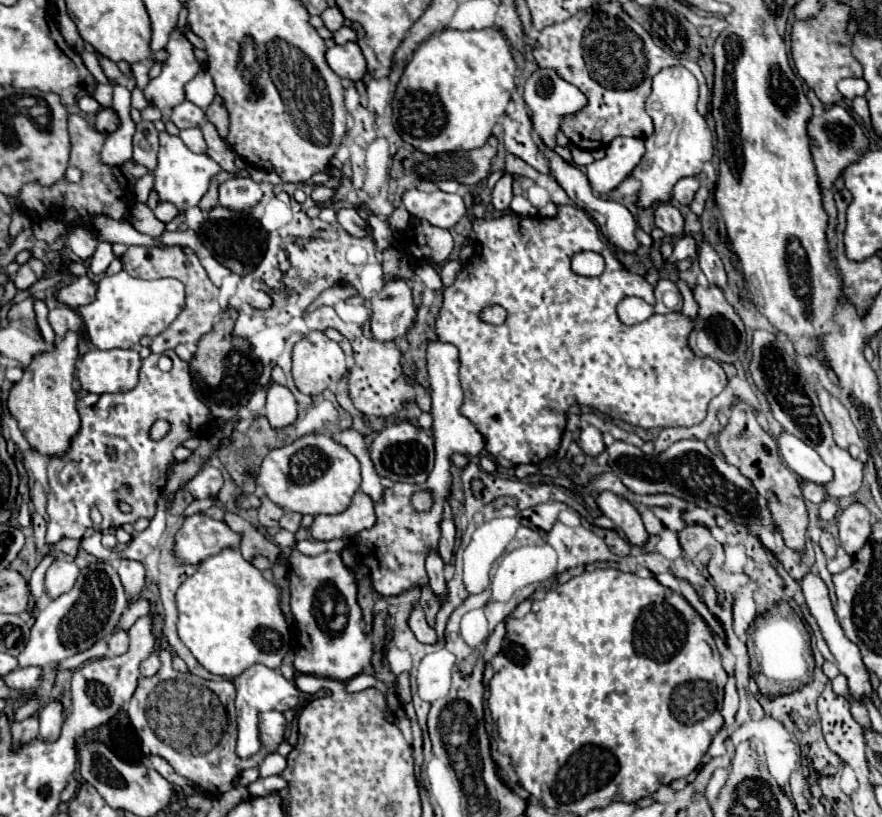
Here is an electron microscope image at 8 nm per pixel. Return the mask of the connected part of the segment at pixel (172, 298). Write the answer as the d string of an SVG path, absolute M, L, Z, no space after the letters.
M128 272L104 276L98 284L98 294L92 304L78 306L84 320L86 336L98 350L136 348L142 336L158 336L184 310L184 284L176 278L140 280Z

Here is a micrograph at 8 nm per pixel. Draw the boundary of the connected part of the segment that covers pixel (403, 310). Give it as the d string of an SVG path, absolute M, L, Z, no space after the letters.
M388 280L372 300L372 334L380 342L392 342L408 332L416 316L412 304L412 284Z

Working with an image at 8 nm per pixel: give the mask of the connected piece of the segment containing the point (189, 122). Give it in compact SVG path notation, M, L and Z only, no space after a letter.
M184 100L182 104L178 104L174 110L172 110L172 116L170 120L174 120L174 124L182 130L182 128L194 128L194 126L200 126L204 122L204 110L198 108L196 104Z

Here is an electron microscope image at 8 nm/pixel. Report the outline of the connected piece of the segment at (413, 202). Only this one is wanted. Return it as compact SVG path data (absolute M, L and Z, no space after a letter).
M406 190L402 194L402 204L412 216L424 218L438 228L452 228L466 214L464 200L458 194L442 190Z

